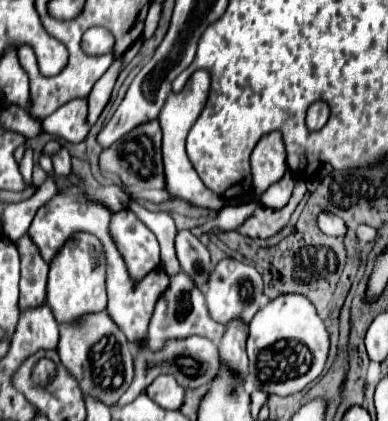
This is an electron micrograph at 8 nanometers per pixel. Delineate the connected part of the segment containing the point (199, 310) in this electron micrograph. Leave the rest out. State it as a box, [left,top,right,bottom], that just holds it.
[148,271,226,352]

